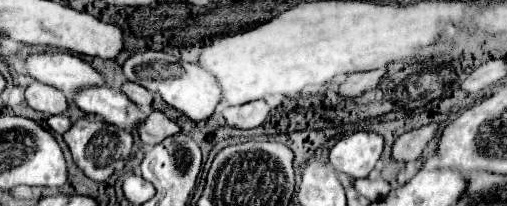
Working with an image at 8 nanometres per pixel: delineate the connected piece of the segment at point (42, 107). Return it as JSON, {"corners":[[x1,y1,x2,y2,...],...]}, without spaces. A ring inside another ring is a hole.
{"corners":[[31,82,25,90,27,106,45,114,63,114,67,110,67,98,61,90,43,82]]}

